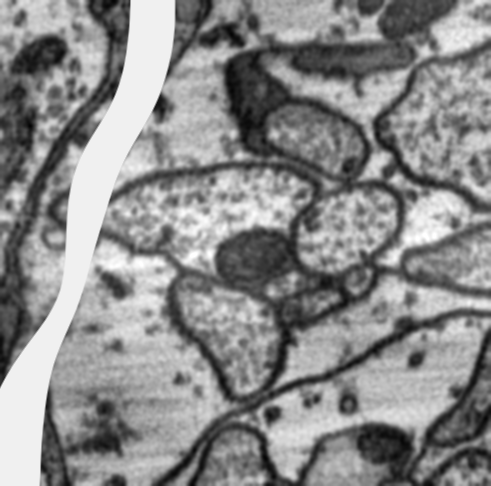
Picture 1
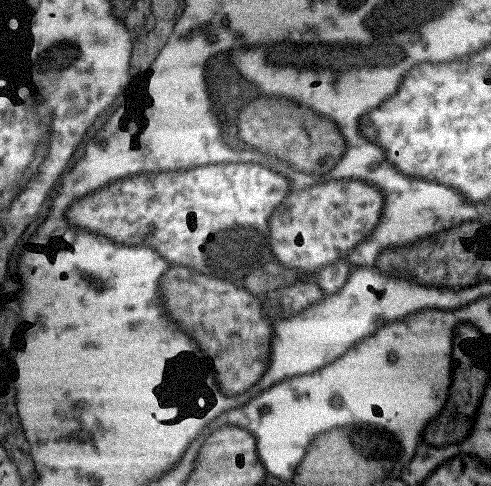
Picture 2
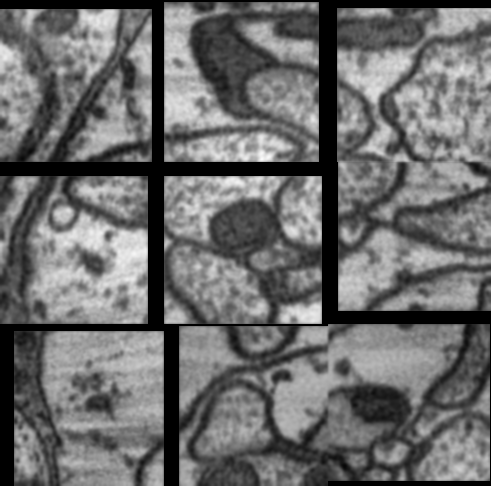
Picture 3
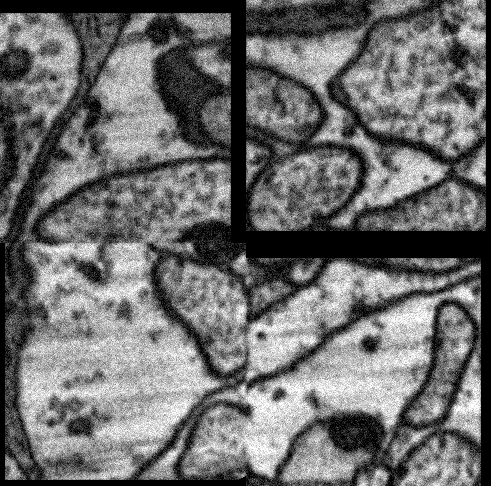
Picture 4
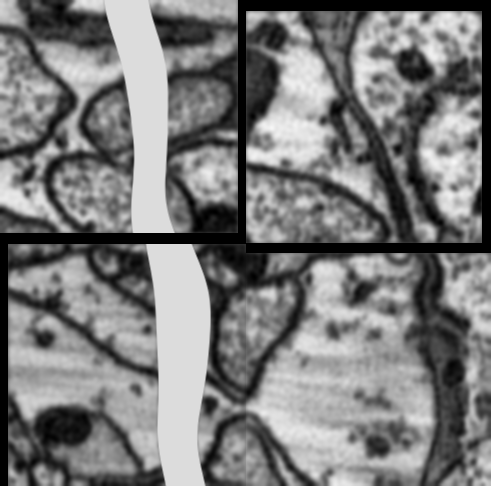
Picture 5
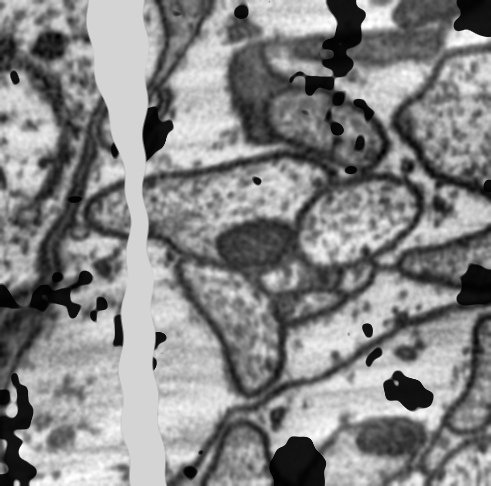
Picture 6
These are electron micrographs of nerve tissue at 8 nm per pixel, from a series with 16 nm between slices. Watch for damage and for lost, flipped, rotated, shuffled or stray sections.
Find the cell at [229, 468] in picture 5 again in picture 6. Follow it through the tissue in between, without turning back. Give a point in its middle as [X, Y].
[242, 463]

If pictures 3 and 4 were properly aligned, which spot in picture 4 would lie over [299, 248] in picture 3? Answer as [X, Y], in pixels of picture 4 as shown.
[262, 266]

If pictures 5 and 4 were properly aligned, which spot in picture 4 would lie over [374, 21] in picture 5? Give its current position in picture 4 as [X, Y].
[55, 18]

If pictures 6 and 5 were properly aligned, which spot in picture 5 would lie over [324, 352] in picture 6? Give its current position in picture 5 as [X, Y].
[121, 334]

